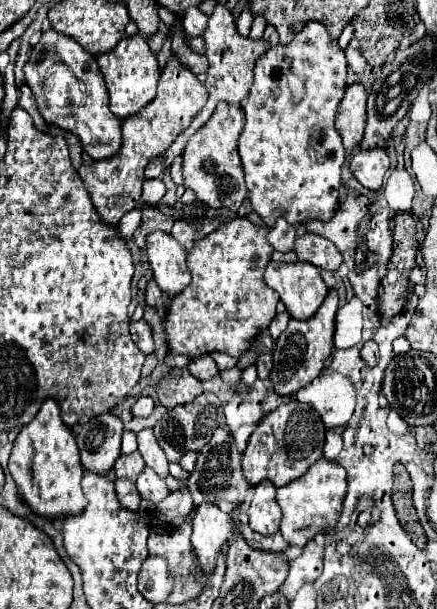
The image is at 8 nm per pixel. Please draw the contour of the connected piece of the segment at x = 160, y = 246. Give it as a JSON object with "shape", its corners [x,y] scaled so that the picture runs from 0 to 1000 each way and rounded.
{"shape":[[[350,379],[336,386],[336,422],[350,442],[359,468],[387,484],[419,478],[432,461],[432,442],[423,435],[423,409],[400,396],[396,386],[373,379]]]}

